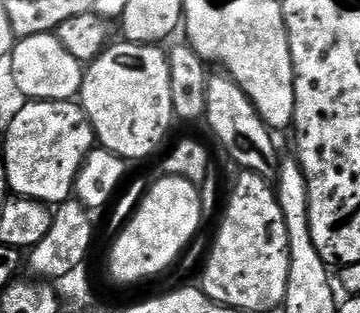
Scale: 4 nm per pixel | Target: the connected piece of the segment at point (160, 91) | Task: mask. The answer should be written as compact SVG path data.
M112 43L86 65L77 100L93 126L98 147L128 162L153 155L175 120L167 52L154 44Z

